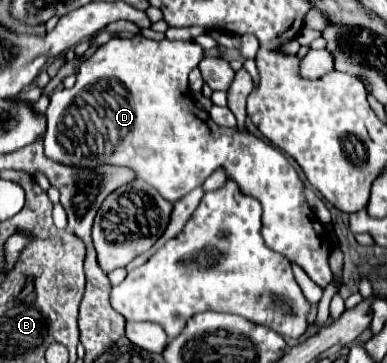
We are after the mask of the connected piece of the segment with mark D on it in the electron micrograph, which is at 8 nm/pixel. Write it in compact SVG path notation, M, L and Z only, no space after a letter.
M133 36L131 40L109 40L99 46L99 50L81 64L77 74L77 82L69 90L57 90L51 94L47 116L47 132L45 132L45 156L67 164L67 166L83 166L93 168L97 164L115 164L127 166L137 172L141 180L155 186L159 194L177 202L193 188L201 186L207 176L213 174L219 166L223 166L231 180L243 188L243 192L255 196L263 204L263 228L261 236L267 248L283 254L289 262L301 266L305 274L325 290L331 282L329 254L331 254L331 234L317 222L311 212L305 196L303 182L299 180L295 168L287 162L281 150L273 148L269 142L255 138L249 132L241 132L239 128L221 128L211 122L211 128L201 118L195 102L191 98L187 76L193 68L203 60L203 48L197 42L173 42L173 40L149 40L145 36Z

